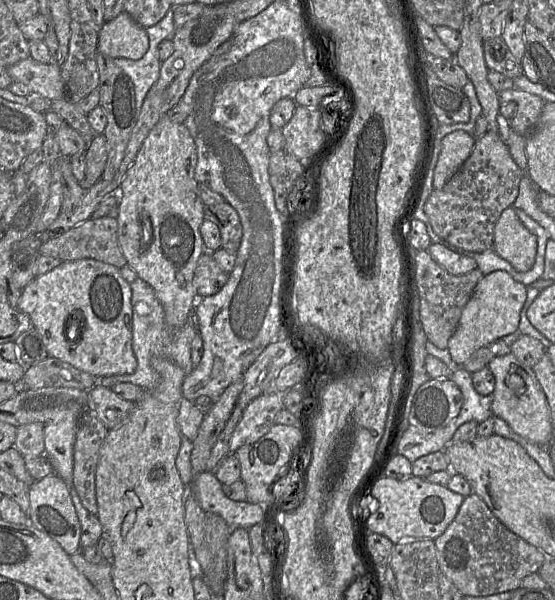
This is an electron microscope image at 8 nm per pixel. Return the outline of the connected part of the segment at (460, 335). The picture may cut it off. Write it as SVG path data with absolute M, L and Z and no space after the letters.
M498 270L483 276L464 307L454 334L449 339L447 350L452 360L462 366L481 347L516 332L526 297L527 287L514 280L505 271Z

